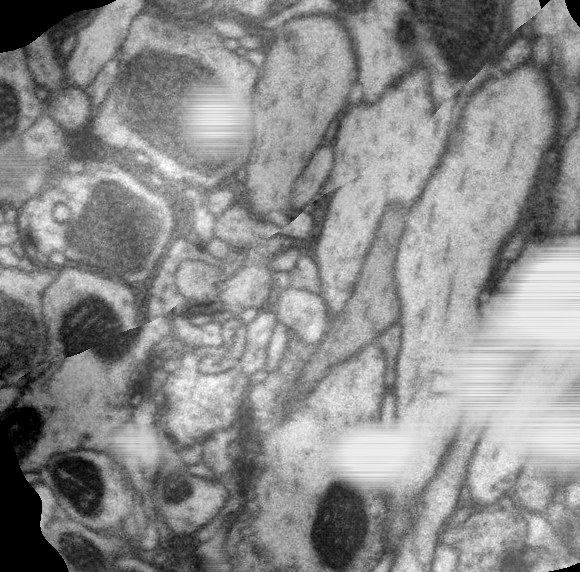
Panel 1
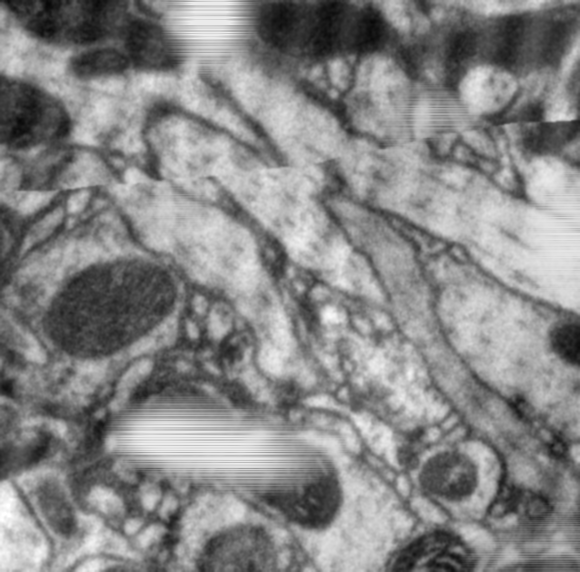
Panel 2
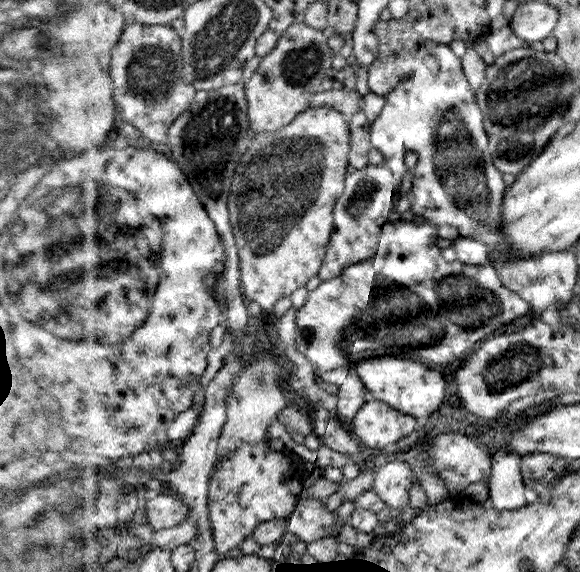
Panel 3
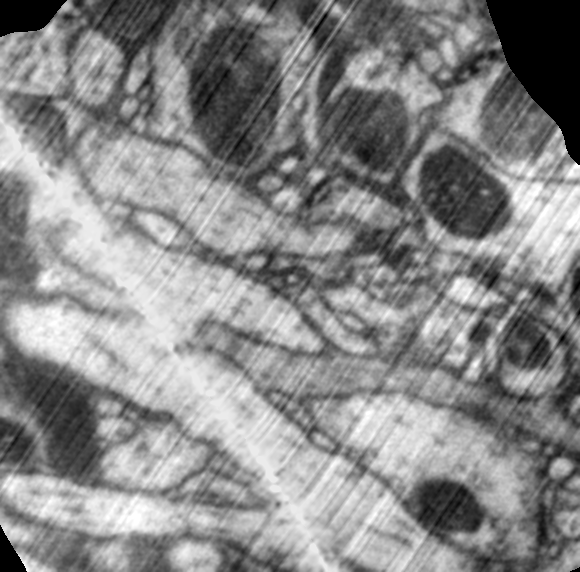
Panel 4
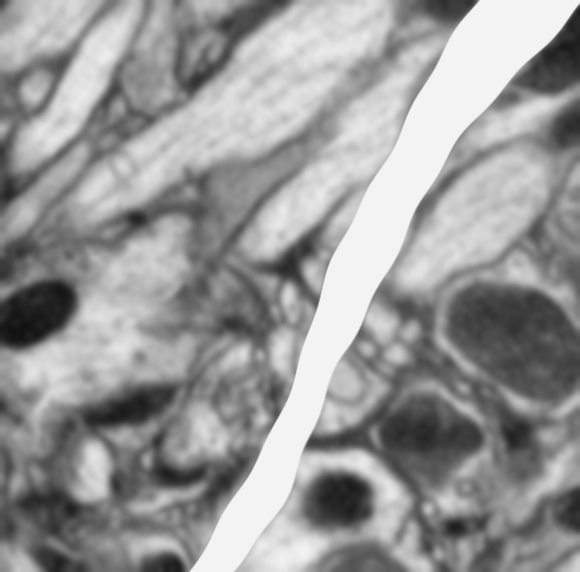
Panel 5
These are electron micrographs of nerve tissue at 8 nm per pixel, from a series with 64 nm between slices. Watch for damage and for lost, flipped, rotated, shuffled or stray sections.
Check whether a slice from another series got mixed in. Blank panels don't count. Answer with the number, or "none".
3

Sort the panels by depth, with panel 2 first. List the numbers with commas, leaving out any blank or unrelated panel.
2, 4, 1, 5

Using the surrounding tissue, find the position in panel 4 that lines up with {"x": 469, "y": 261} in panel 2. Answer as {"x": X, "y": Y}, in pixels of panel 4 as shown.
{"x": 335, "y": 447}

